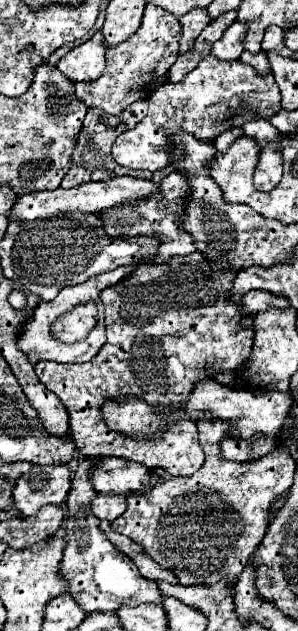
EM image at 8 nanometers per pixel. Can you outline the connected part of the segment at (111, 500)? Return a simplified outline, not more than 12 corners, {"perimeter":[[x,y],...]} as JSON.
{"perimeter":[[97,494],[91,510],[99,520],[125,512],[125,496]]}

